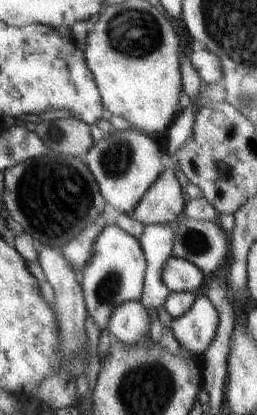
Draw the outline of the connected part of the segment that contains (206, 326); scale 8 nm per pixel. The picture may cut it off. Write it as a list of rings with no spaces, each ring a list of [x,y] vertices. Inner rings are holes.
[[[201,290],[190,310],[180,318],[173,319],[170,331],[182,350],[188,350],[200,360],[212,344],[219,324],[218,310]]]

